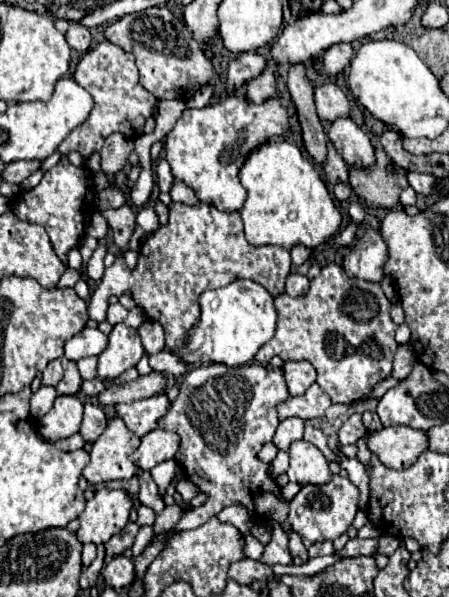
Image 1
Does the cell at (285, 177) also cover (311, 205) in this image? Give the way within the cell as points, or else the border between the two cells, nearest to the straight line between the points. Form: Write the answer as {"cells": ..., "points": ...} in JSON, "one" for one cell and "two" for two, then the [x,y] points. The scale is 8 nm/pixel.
{"cells":"one","points":[[297,192]]}

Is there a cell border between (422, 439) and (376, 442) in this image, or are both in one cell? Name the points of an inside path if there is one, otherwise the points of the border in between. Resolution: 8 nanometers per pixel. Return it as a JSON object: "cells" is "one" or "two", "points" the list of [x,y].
{"cells":"one","points":[[399,437]]}

